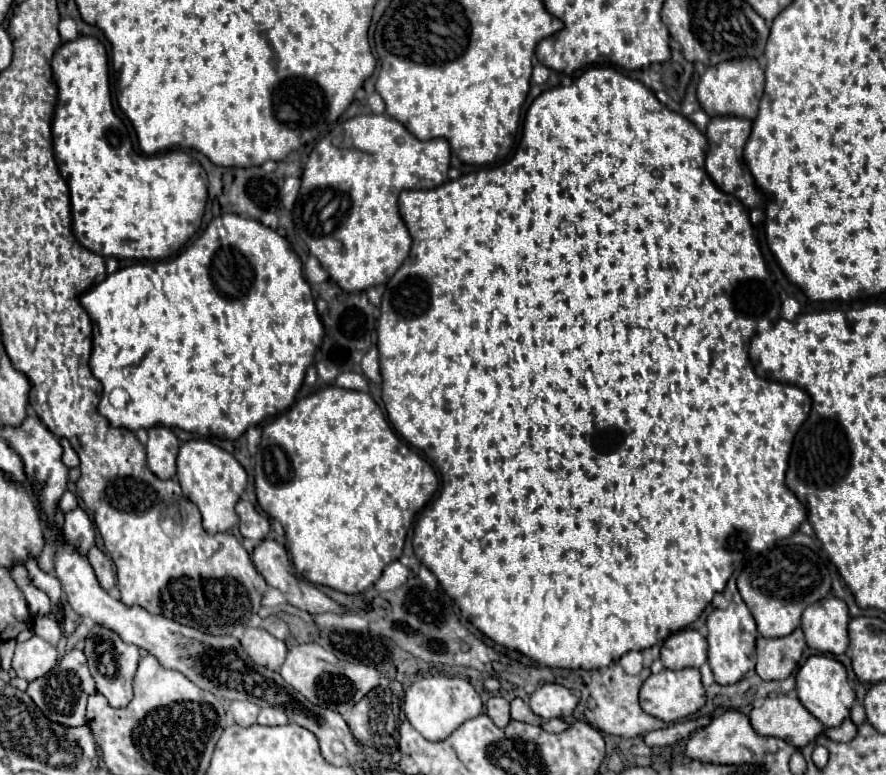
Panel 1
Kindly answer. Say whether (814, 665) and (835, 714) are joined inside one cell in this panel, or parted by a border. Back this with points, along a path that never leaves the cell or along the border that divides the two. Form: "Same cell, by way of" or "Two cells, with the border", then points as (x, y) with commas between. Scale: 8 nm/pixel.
Same cell, by way of (819, 691), (835, 713)

